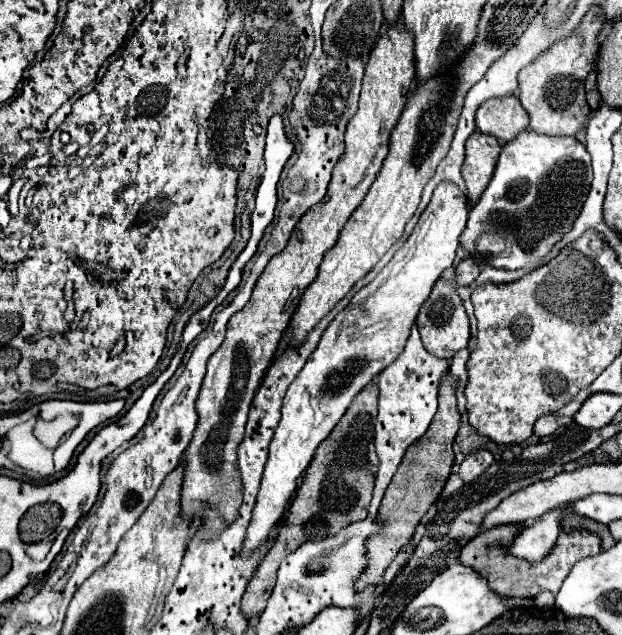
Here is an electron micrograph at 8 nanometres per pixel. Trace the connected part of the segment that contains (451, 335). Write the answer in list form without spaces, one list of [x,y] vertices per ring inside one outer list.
[[[439,280],[427,300],[427,304],[421,308],[419,316],[417,316],[417,328],[419,328],[419,334],[421,334],[421,340],[425,344],[425,350],[431,352],[433,356],[437,358],[453,358],[455,352],[467,348],[469,344],[469,318],[465,314],[465,308],[463,308],[463,302],[461,298],[457,296],[457,292],[453,290],[453,286],[447,282],[447,280]]]

